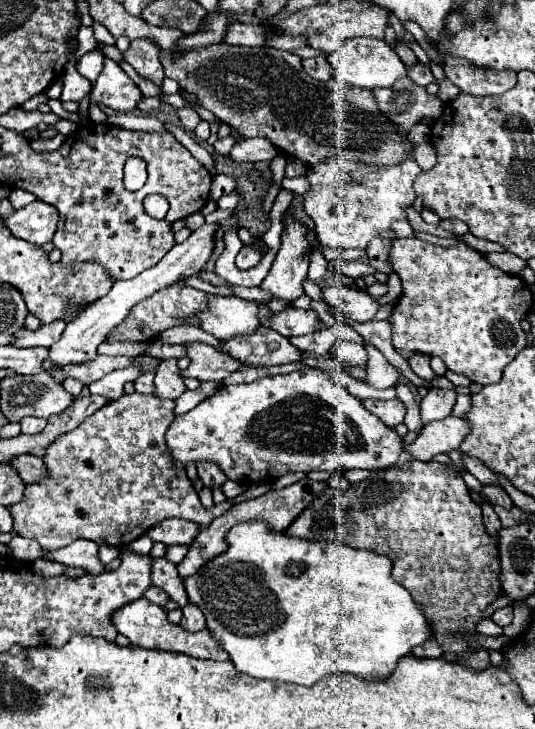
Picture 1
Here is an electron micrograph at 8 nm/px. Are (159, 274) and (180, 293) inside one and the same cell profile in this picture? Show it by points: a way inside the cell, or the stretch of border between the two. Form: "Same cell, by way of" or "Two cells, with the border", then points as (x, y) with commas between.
Two cells, with the border (134, 305), (139, 304), (140, 301), (147, 300), (148, 297), (159, 292), (160, 289), (168, 288), (178, 281), (185, 280)

